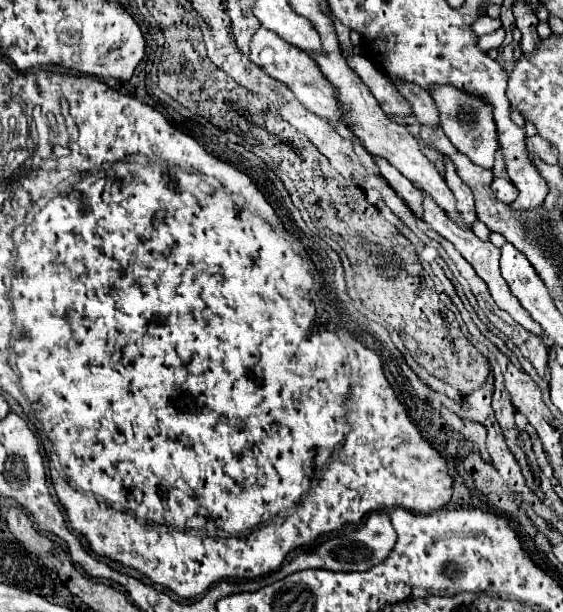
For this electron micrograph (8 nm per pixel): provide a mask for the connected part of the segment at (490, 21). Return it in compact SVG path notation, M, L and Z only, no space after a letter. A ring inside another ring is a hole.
M481 16L475 24L473 24L473 30L481 30L481 34L489 34L489 32L495 32L497 28L501 28L501 18L489 18L489 16Z

